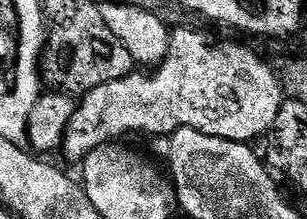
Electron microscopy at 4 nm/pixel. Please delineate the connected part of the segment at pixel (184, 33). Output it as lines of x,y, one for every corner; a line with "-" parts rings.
175,29
170,36
165,60
159,62
153,72
135,72
120,80
112,80
112,84
100,84
81,95
64,132
60,154
78,164
96,148
111,145
115,140
125,139
122,138
125,134
138,134
141,130
146,134
169,136
177,130
192,128
208,136
250,144
261,134
262,137
269,135
283,101
282,83
278,81
275,67
270,67
252,47
241,46
238,42
209,46
200,31

